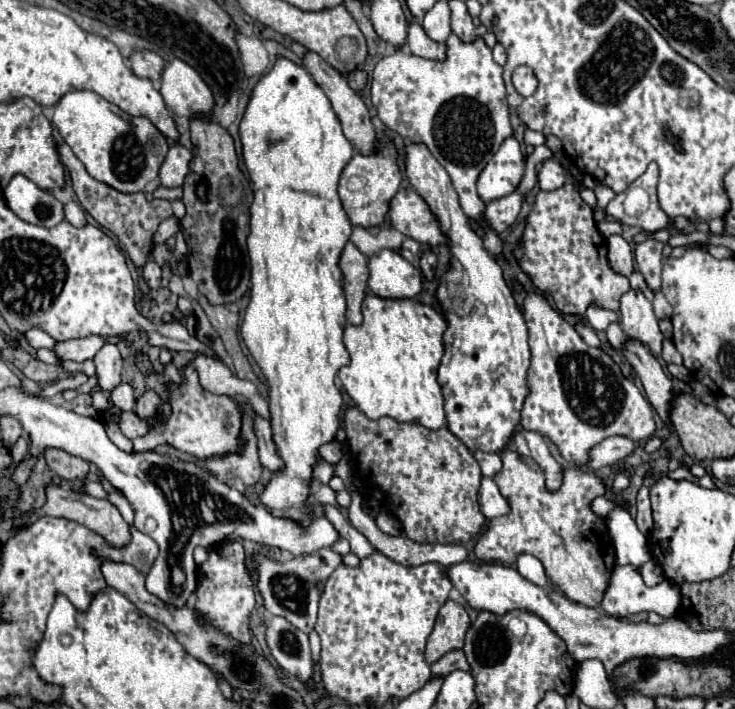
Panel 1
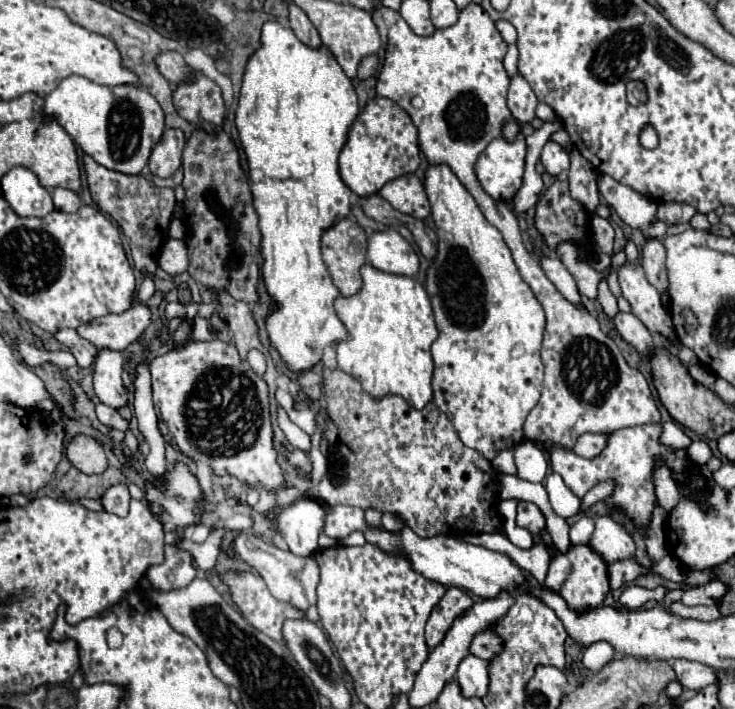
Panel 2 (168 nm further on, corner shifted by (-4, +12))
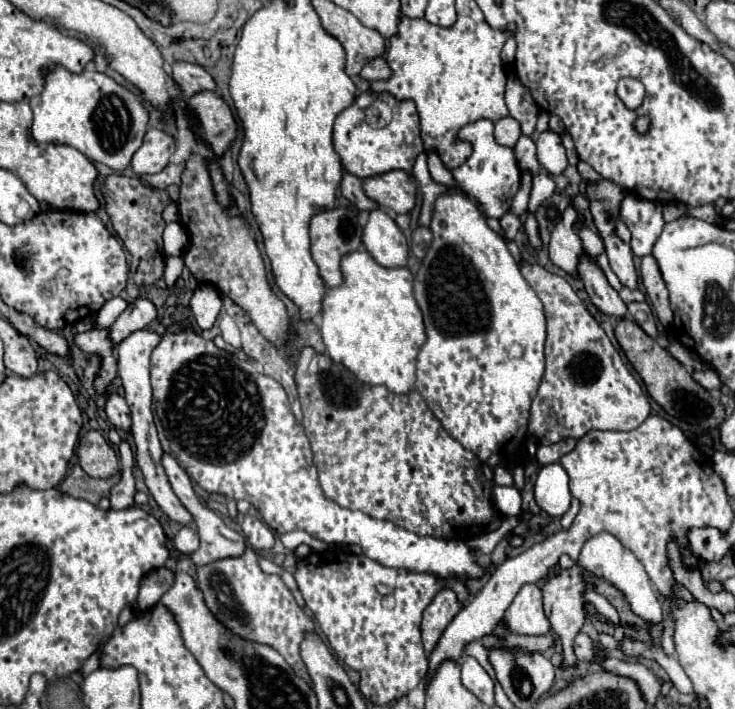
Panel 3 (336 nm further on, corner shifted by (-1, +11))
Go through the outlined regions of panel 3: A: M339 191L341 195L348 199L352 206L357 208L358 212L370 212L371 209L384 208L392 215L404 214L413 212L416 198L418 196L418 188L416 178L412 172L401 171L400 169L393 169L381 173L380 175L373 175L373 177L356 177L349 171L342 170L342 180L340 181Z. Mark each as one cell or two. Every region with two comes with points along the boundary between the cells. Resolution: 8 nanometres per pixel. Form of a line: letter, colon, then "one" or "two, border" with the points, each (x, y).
A: two, border (362, 179), (361, 186), (363, 192), (378, 206)

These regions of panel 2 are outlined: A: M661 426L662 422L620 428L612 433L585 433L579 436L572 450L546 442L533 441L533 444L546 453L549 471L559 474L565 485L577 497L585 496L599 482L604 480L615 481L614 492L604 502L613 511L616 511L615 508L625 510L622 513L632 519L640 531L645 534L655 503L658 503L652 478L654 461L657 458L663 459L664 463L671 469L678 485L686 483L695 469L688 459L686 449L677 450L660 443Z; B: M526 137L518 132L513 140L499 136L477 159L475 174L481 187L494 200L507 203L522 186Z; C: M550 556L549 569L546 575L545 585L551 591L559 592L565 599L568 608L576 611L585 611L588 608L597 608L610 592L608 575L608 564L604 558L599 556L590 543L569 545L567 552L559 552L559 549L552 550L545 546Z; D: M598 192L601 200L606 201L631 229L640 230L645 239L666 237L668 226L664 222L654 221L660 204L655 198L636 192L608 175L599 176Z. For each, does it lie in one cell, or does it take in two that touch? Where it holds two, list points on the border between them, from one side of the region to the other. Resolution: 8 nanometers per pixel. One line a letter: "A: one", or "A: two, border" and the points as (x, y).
A: two, border (610, 433), (603, 449), (594, 457), (583, 457), (571, 450)
B: one
C: one
D: one

